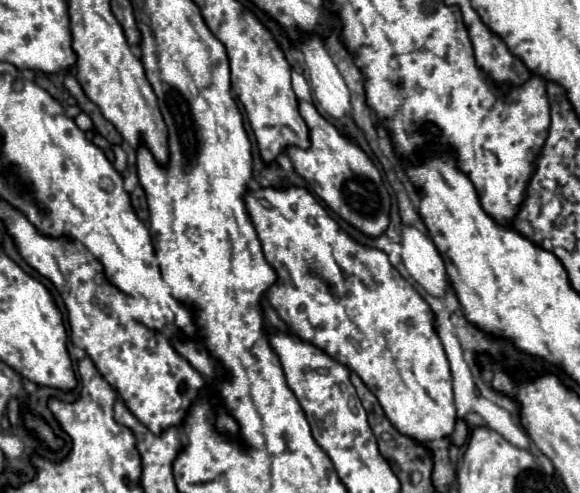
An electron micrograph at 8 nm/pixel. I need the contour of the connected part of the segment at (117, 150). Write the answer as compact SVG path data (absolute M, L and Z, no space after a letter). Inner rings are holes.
M121 145L112 146L115 155L114 167L121 173L127 169L127 154Z

